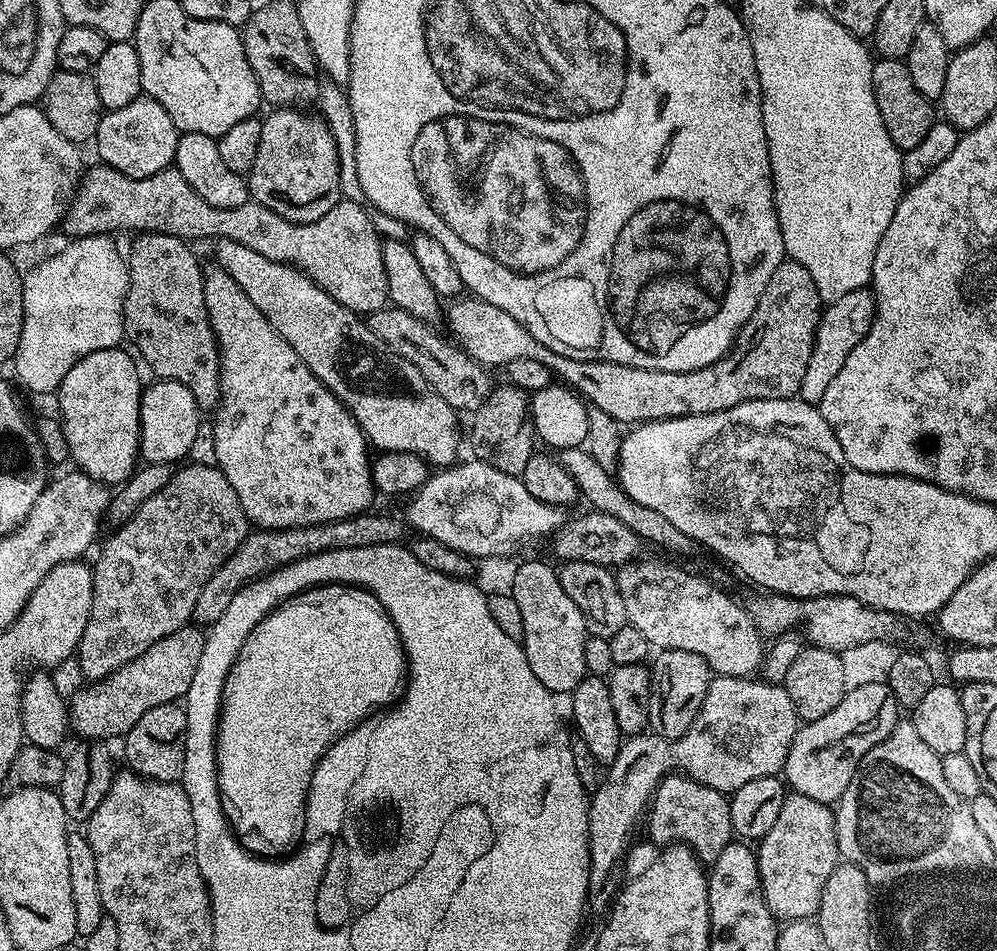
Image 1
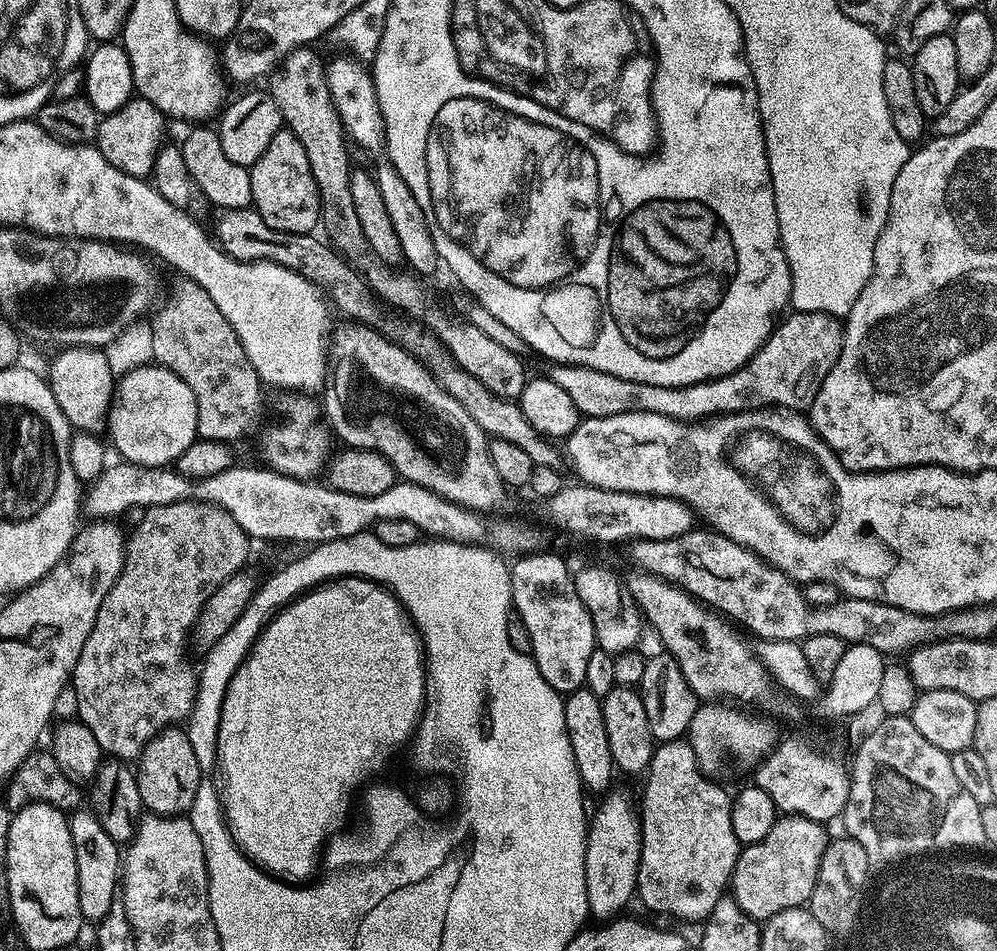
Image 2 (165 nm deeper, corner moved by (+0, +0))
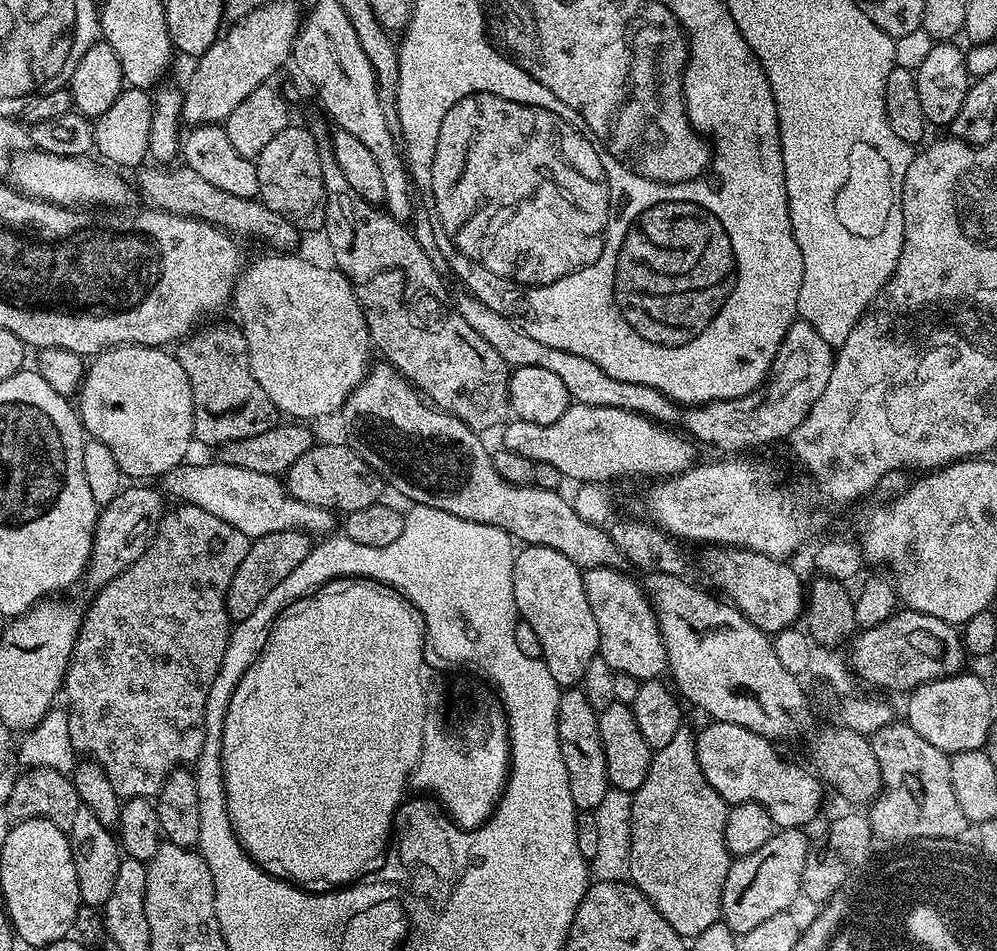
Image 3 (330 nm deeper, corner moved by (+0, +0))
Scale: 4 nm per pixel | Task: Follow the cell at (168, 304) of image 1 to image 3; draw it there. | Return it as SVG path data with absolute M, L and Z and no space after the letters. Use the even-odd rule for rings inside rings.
M235 323L212 324L209 328L201 327L193 331L187 338L179 341L174 355L177 362L186 370L186 378L192 391L192 434L197 441L219 446L234 439L251 438L265 433L278 424L278 410L274 402L270 402L270 394L258 386L258 378L250 370L248 343L243 332Z

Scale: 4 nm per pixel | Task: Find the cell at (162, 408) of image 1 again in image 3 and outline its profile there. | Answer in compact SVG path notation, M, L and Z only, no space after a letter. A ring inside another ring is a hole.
M122 344L99 353L87 365L79 400L85 433L110 448L125 477L160 478L185 463L184 455L194 444L192 391L186 370L171 351L147 344Z

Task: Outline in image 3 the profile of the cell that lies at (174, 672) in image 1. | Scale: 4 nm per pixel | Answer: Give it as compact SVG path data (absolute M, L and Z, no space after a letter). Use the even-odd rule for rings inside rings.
M280 530L274 534L255 537L246 550L246 558L242 558L238 570L234 570L230 590L226 590L229 621L239 622L250 618L250 613L256 609L258 602L262 602L262 598L266 598L266 594L270 594L270 590L274 590L274 586L278 586L278 582L282 582L282 578L286 578L286 574L290 574L290 570L294 570L294 566L298 566L306 554L310 554L313 543L313 537L309 533L298 530Z

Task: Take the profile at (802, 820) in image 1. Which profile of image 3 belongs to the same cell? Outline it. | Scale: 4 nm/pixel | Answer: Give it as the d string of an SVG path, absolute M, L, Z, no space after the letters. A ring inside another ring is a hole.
M799 828L773 831L766 846L758 846L754 854L737 856L729 863L720 914L732 932L743 934L754 930L758 922L766 922L766 918L774 918L774 914L789 911L793 907L791 904L801 899L803 870L810 855L804 834Z

